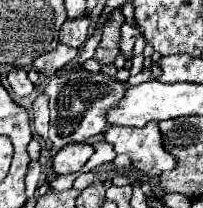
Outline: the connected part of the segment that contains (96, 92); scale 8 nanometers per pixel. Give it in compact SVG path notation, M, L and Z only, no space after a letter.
M60 71L44 87L44 93L50 97L50 141L54 149L62 149L68 143L84 143L86 139L104 133L106 111L110 111L124 95L126 83L118 83L114 77L104 73L80 71Z

